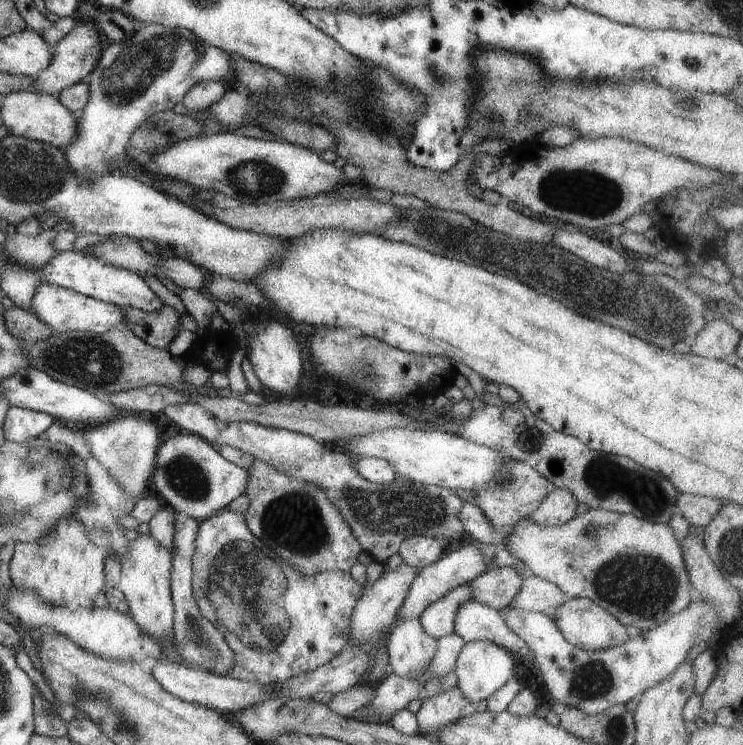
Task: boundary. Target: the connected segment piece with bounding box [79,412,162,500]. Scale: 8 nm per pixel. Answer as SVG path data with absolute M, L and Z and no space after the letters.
M134 412L116 416L114 421L98 427L79 428L84 439L91 445L92 455L105 468L107 473L136 500L142 496L153 476L156 450L162 442L162 432L152 421L140 418Z

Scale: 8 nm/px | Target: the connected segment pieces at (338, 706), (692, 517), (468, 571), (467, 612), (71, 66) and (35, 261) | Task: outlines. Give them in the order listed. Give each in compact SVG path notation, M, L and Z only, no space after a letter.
M362 682L352 686L349 690L334 695L326 705L330 712L345 718L352 718L354 711L368 705L374 697L375 690L369 684Z
M680 493L676 505L678 514L684 516L690 526L706 528L712 522L713 517L718 515L718 512L724 506L724 502L715 497Z
M473 540L463 542L463 548L460 548L460 550L454 550L450 554L443 554L437 562L420 570L410 586L408 595L393 626L400 619L406 617L418 619L430 604L445 596L450 590L462 584L467 584L470 580L476 579L480 574L483 574L484 570L487 570L486 560L484 560L482 550L476 545Z
M469 599L457 607L454 614L454 632L465 643L491 641L512 652L519 661L529 660L534 664L533 655L503 620L500 610Z
M79 20L78 26L62 38L60 43L52 47L52 62L34 77L34 88L38 93L50 95L52 91L61 92L89 77L105 45L107 45L106 40L98 30L97 24Z
M46 226L38 235L26 235L21 229L6 236L2 252L8 260L18 262L30 270L42 270L48 260L52 260L58 250L53 246L56 231Z

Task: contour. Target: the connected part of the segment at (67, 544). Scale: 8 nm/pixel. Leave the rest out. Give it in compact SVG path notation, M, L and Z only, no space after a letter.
M74 514L63 517L44 537L34 543L16 543L10 560L10 579L21 590L32 590L48 605L70 609L93 609L97 594L105 586L106 552L95 546Z

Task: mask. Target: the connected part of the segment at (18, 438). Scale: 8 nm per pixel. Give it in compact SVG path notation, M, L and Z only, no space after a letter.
M11 406L5 420L5 440L25 444L32 439L41 438L55 422L48 414Z

